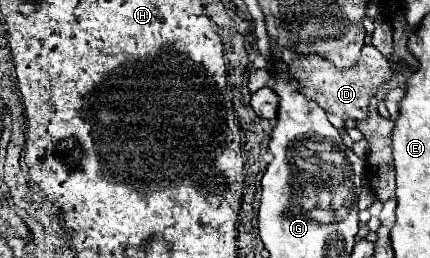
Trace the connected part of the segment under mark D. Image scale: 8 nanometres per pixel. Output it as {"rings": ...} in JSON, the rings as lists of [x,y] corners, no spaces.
{"rings":[[[364,45],[362,55],[356,61],[356,65],[350,69],[344,69],[344,71],[336,69],[334,63],[330,63],[328,59],[324,59],[316,53],[296,53],[292,49],[282,49],[280,59],[284,63],[288,63],[290,71],[296,75],[296,79],[300,79],[300,89],[304,91],[304,95],[314,99],[328,113],[338,115],[342,121],[346,121],[346,119],[360,121],[362,117],[366,117],[370,97],[376,93],[380,83],[384,83],[392,77],[388,59],[374,45]]]}

